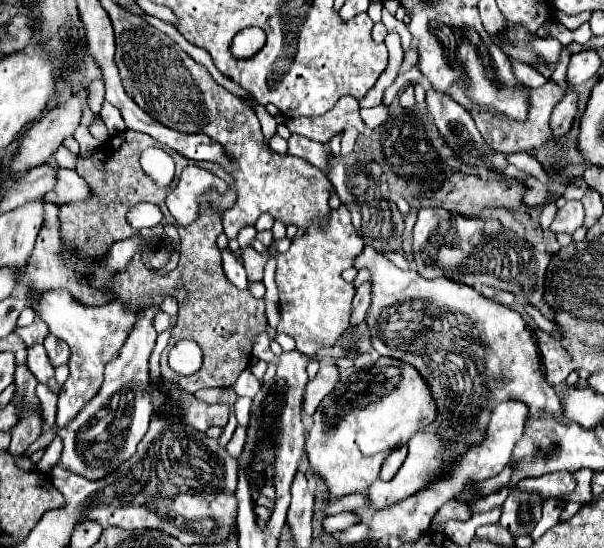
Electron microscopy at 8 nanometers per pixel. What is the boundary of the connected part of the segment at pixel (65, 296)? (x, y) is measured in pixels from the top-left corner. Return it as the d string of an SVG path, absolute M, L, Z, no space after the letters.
M49 290L43 294L33 296L29 300L31 308L35 310L35 316L43 320L49 326L49 332L57 338L67 338L67 346L71 350L69 358L69 380L63 384L63 390L59 392L59 412L57 412L57 426L65 426L97 388L101 388L101 376L105 370L105 360L113 360L113 356L119 352L125 336L130 333L137 312L125 312L121 304L105 304L105 306L85 306L79 300L75 300L69 290Z

